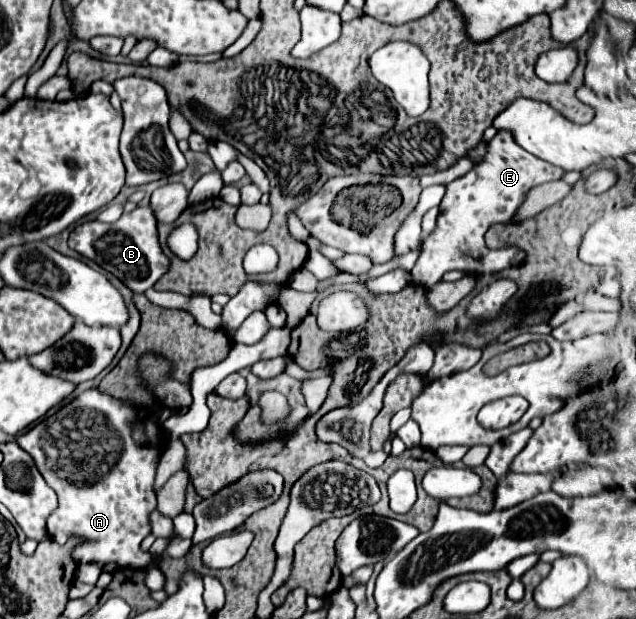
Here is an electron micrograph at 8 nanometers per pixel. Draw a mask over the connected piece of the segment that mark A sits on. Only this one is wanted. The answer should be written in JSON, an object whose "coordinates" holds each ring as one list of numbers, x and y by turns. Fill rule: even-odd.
{"coordinates":[[87,389,79,393,73,401,65,403,53,415,45,417,43,421,39,421,29,431,17,437,19,447,33,457,39,473,43,475,47,485,55,489,59,497,57,509,47,519,49,537,59,545,65,545,73,535,83,539,71,551,73,561,115,563,117,567,129,569,143,569,149,565,151,555,143,553,139,549,139,543,151,533,149,515,157,507,153,481,159,459,163,455,165,441,165,431,159,427,155,419,151,419,147,409,137,411,135,407,127,407,125,403,121,403,121,399,115,399,107,393,99,393,99,389],[137,423,141,423,143,431,147,433,145,443,135,443,135,439,131,437,131,427,135,427]]}

